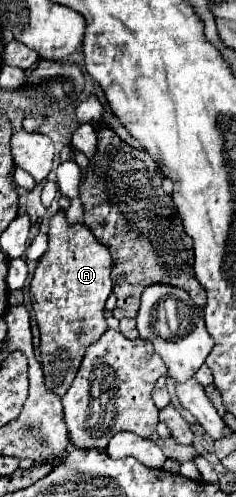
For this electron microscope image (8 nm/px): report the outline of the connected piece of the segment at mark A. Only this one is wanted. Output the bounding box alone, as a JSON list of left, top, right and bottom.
[31,212,111,396]

